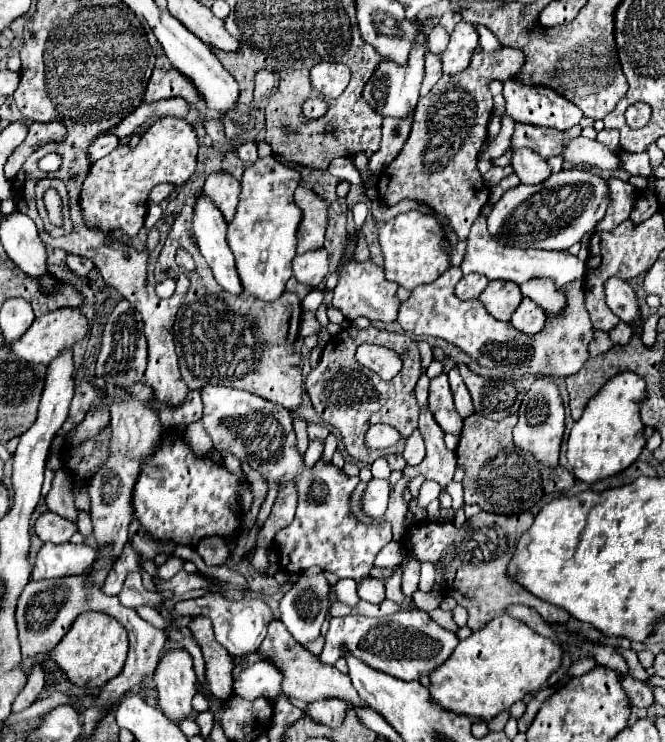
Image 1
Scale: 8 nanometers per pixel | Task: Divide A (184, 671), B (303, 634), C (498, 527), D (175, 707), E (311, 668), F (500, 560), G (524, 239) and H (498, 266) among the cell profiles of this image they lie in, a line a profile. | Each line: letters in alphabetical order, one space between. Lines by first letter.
A D
B
C F
E
G
H

